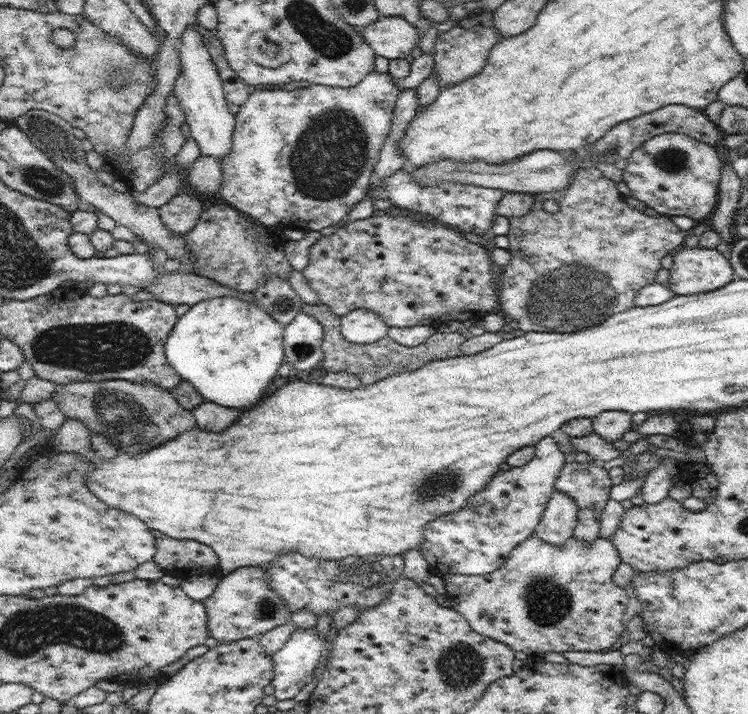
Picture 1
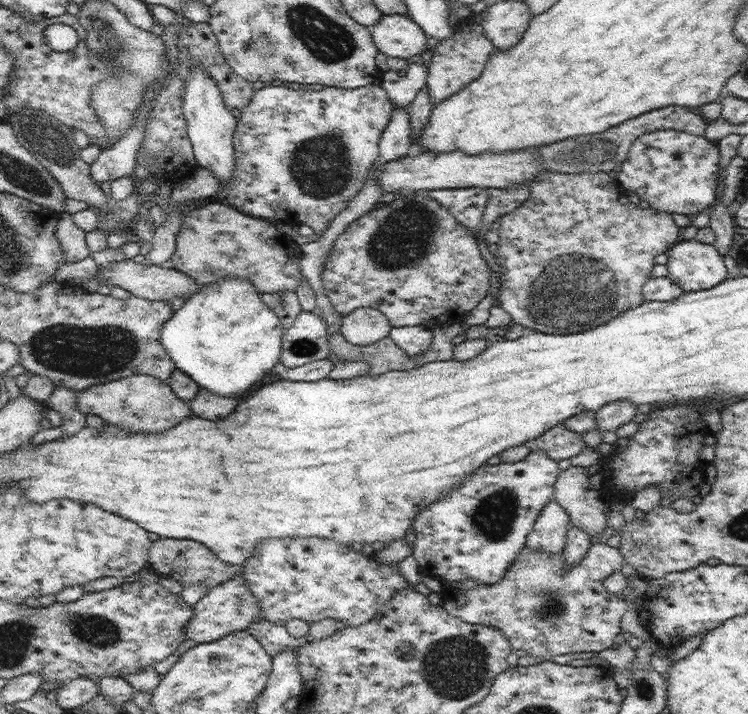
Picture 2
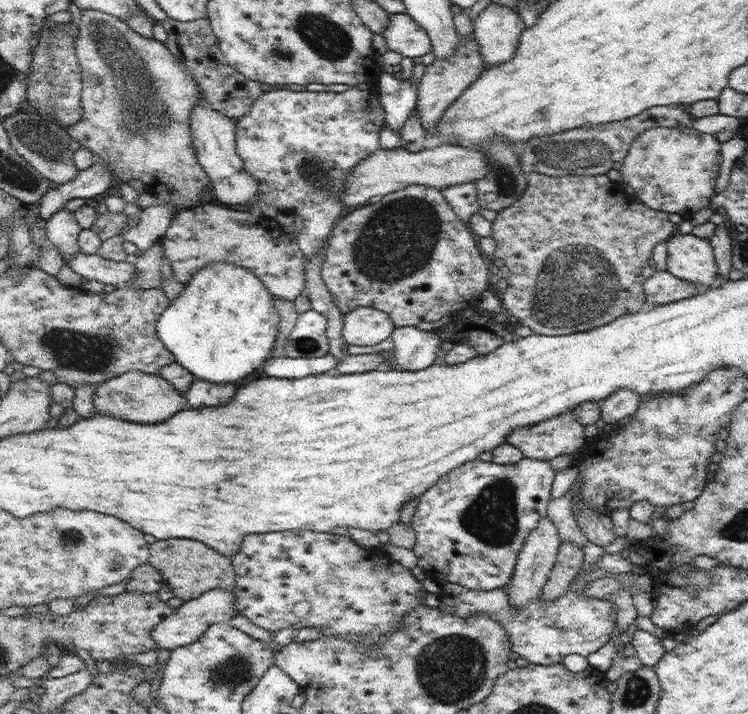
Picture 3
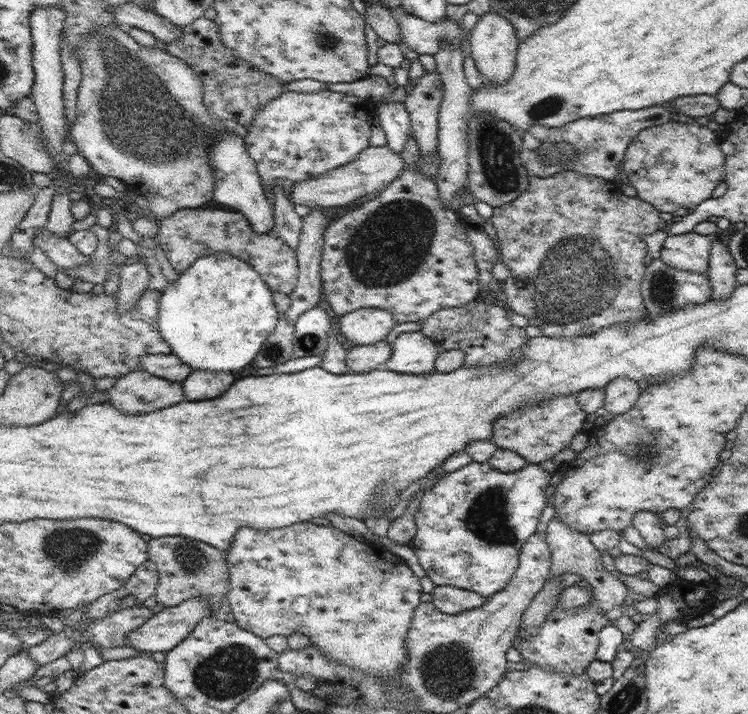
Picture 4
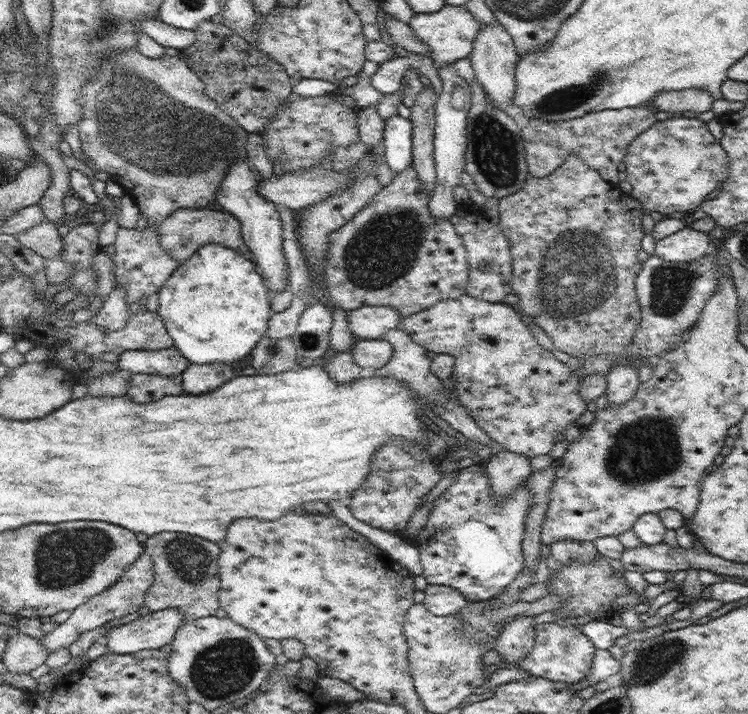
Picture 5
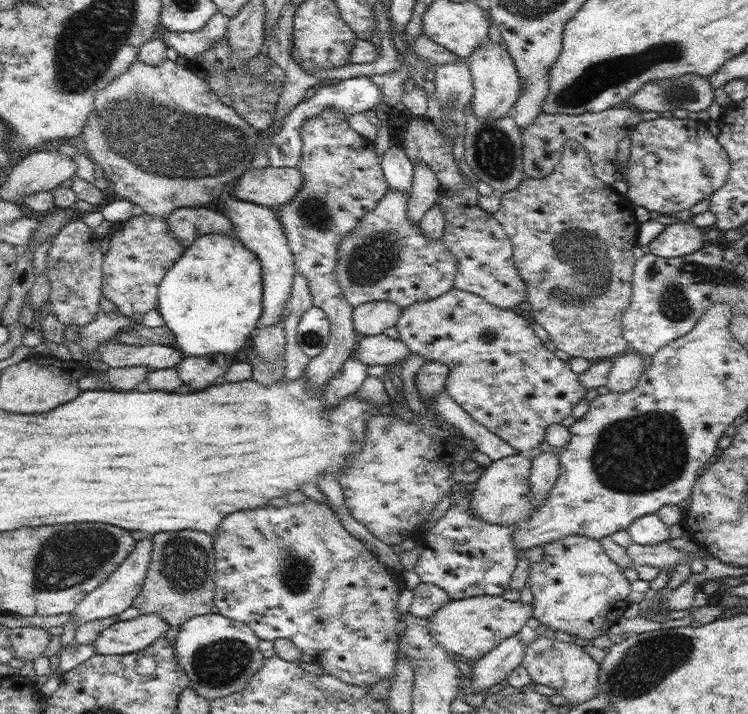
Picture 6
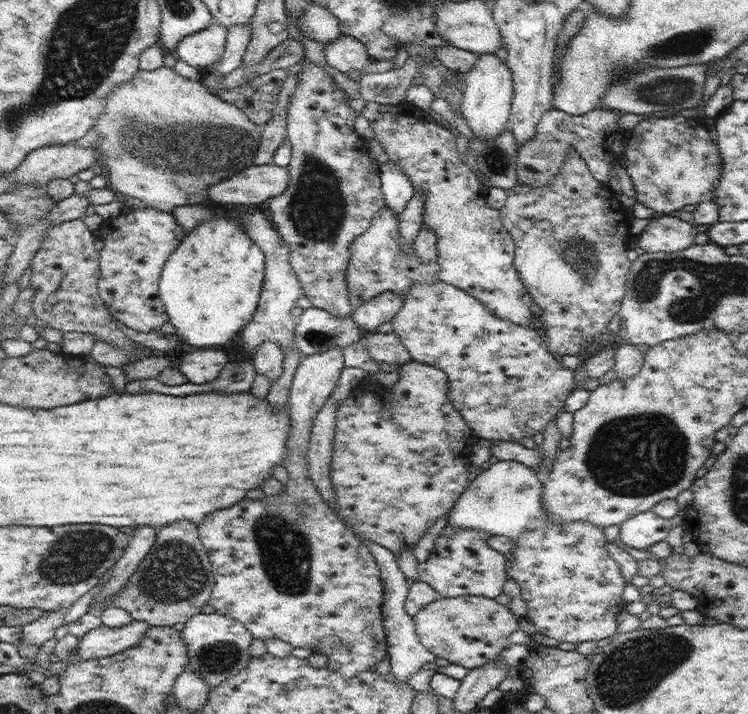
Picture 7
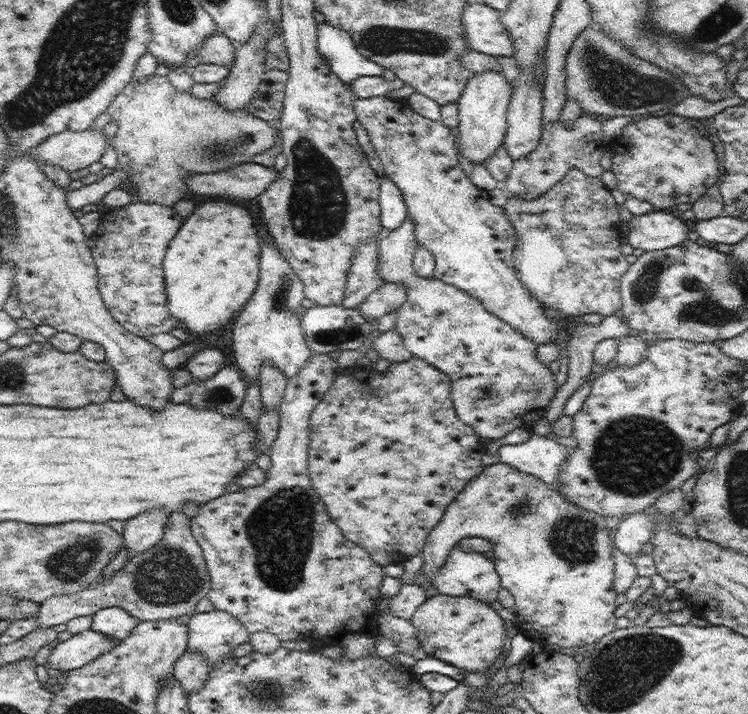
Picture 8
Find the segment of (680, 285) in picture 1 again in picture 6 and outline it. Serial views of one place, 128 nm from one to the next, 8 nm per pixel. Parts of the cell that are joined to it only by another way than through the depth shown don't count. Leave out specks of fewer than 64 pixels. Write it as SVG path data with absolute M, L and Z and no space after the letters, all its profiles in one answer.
M693 223L669 224L648 246L651 253L664 258L692 254L706 243L703 229Z

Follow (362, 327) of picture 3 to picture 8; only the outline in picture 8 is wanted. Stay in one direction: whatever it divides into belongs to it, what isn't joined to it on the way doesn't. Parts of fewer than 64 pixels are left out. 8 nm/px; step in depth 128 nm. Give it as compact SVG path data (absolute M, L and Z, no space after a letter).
M386 282L372 292L359 306L366 320L377 321L384 314L395 311L407 300L406 287L401 282Z

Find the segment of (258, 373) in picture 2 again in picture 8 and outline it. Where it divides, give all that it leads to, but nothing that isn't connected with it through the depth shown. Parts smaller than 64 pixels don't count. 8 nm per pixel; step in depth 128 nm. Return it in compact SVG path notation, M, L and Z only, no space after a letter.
M226 199L202 202L170 241L163 262L168 308L190 333L216 333L246 306L260 280L262 242L245 207Z

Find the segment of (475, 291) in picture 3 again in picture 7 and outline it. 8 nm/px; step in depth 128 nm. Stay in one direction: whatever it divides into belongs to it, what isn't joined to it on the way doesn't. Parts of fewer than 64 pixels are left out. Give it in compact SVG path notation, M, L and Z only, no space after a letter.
M386 206L379 210L379 214L371 220L370 226L362 233L357 236L353 243L350 245L350 260L347 264L346 269L346 282L347 282L347 292L349 293L349 300L354 310L356 310L362 304L368 302L376 296L381 296L382 294L391 291L400 295L404 300L406 295L408 295L409 288L415 283L420 284L433 284L438 283L439 276L437 275L440 270L440 265L436 261L430 261L429 263L421 263L419 256L415 253L413 246L409 248L409 251L403 251L400 242L399 235L399 220L395 215L395 212Z

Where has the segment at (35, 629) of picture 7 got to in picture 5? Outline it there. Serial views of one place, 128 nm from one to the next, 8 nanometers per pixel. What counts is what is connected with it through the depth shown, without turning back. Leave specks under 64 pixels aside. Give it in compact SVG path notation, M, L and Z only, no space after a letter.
M22 633L8 638L1 662L6 670L18 674L28 681L28 674L42 666L47 656L42 640L36 640Z

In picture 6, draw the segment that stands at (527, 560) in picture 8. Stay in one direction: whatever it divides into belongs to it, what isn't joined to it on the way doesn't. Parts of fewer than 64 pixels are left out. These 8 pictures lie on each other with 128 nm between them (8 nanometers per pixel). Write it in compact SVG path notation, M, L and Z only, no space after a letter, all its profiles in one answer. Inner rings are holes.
M520 452L492 461L492 464L486 467L474 483L474 490L470 494L470 505L468 505L470 514L488 524L500 524L500 526L524 524L532 516L532 510L534 510L529 485L531 464L531 458ZM582 535L544 544L540 563L530 563L527 583L533 592L533 617L552 634L562 631L572 637L596 639L614 626L628 608L630 581L625 570L608 557L600 541Z

